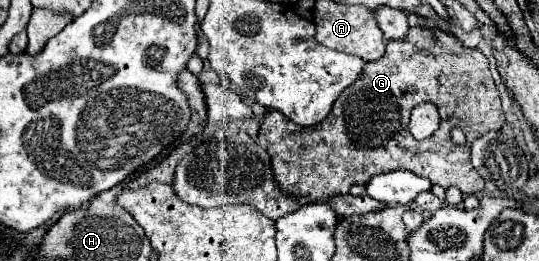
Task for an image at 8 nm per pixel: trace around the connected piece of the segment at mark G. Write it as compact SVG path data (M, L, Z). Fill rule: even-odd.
M410 27L408 35L400 41L390 41L382 59L366 63L358 79L346 87L334 101L332 111L324 121L312 127L300 127L284 117L276 109L268 109L258 133L258 145L266 149L272 157L274 177L280 189L288 195L298 195L302 203L310 203L330 195L342 195L352 185L366 185L372 175L386 171L412 171L418 177L426 177L436 185L458 187L464 195L474 195L484 189L484 179L470 163L470 145L488 131L500 131L504 127L504 111L500 107L500 93L488 69L488 59L474 49L466 49L452 33L442 29L422 29ZM432 101L440 109L440 129L424 139L416 141L408 131L408 119L412 109L422 103ZM460 127L466 133L466 145L454 145L450 141L450 129Z

